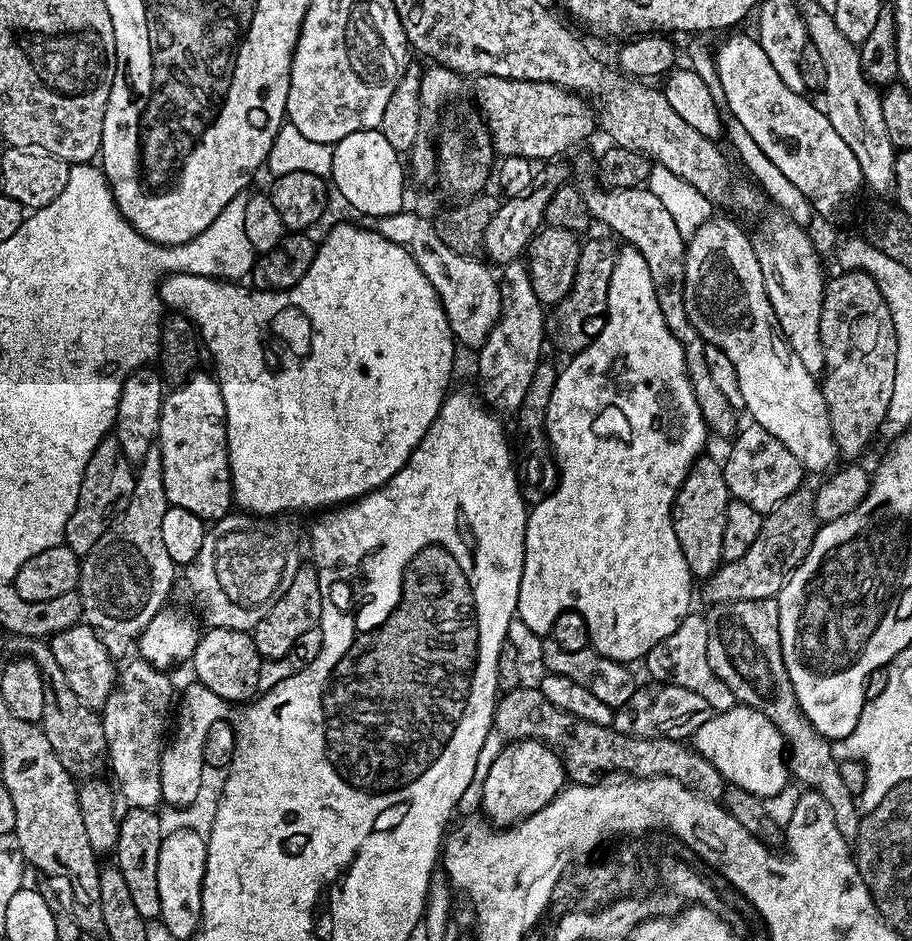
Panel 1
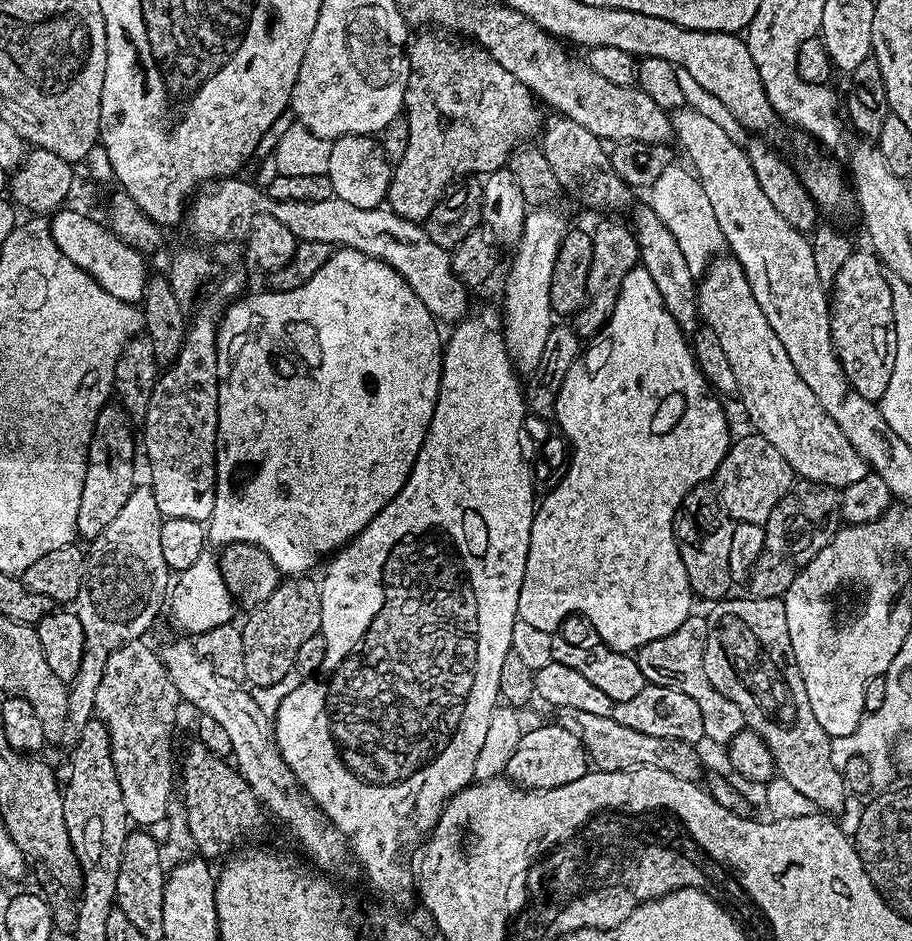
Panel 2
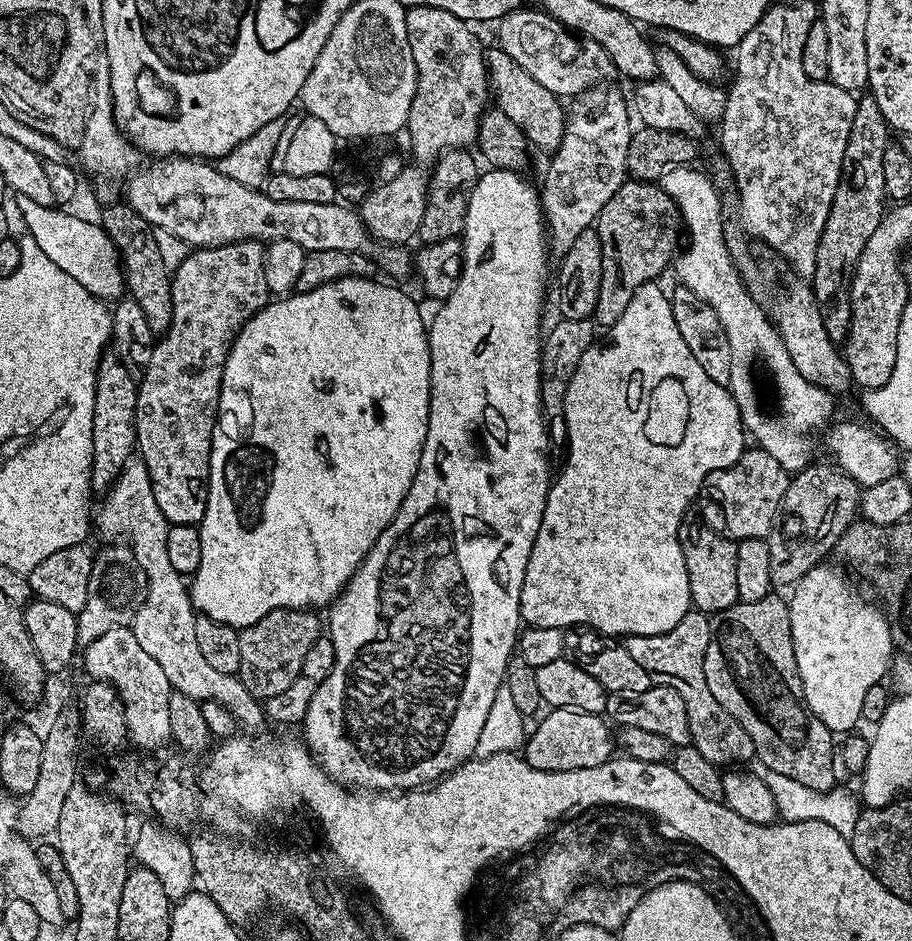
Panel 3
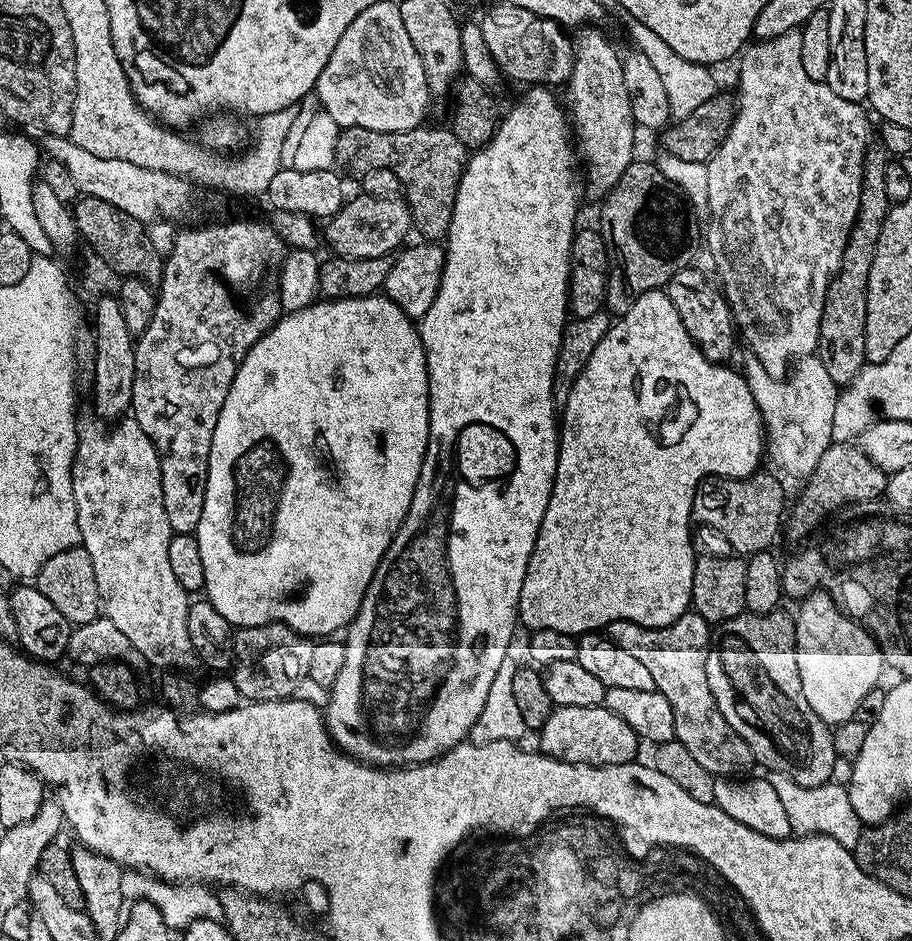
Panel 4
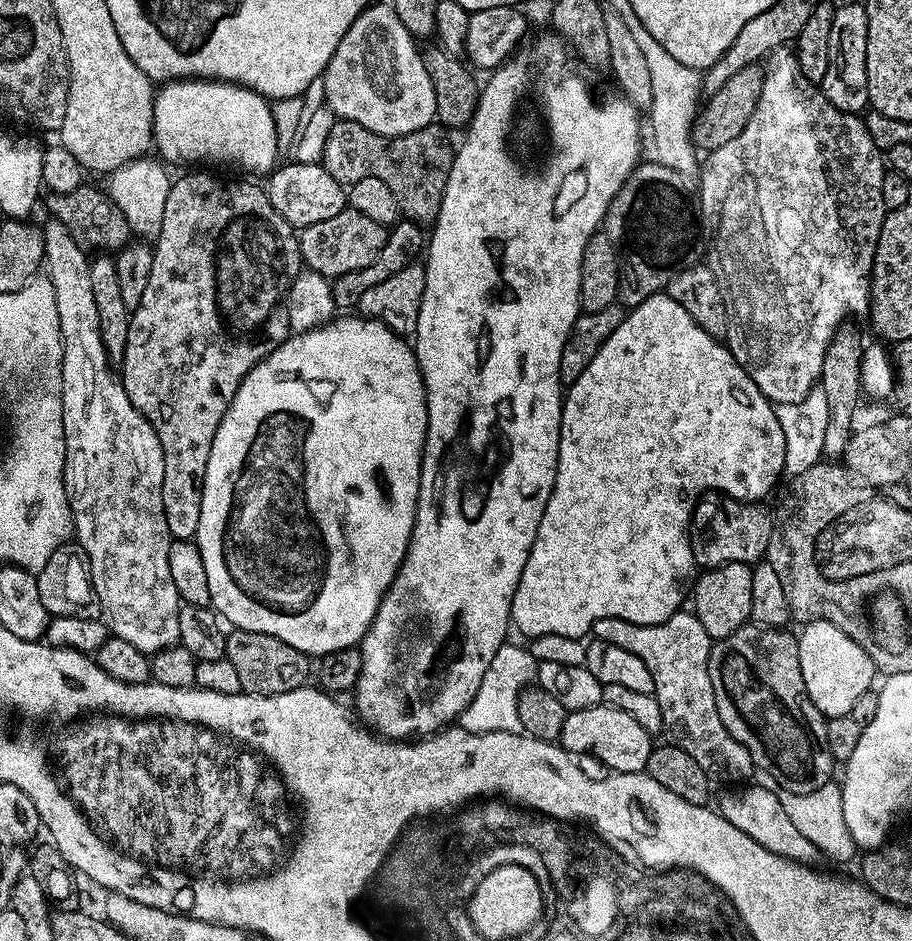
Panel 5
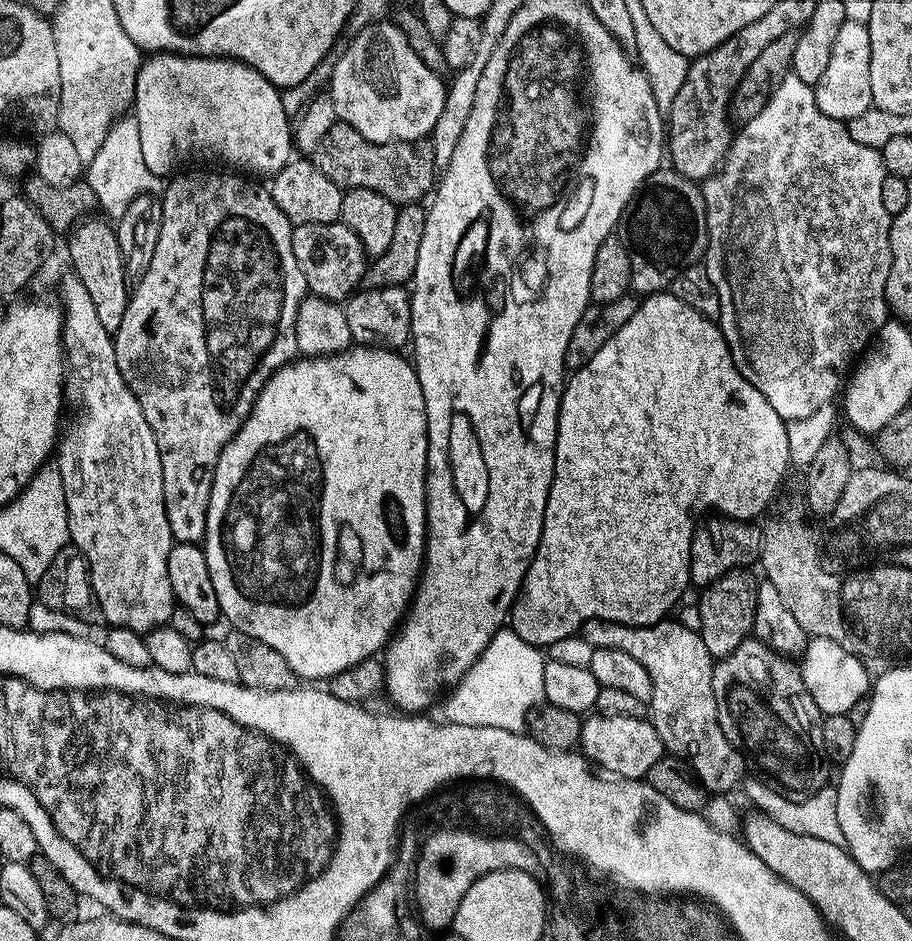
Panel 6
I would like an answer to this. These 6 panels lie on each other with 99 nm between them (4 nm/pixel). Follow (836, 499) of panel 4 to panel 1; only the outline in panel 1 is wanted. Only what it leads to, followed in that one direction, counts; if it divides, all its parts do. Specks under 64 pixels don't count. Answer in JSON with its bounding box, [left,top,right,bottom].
[703,486,816,605]

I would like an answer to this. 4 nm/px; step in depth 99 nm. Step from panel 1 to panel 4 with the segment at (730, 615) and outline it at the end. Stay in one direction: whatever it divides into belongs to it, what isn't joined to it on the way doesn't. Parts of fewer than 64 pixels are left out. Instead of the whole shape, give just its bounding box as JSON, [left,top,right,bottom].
[706,610,838,786]

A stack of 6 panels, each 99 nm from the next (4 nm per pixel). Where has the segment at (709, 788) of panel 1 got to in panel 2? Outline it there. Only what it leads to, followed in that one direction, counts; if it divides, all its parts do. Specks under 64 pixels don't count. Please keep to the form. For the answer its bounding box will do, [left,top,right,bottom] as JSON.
[570,712,703,782]

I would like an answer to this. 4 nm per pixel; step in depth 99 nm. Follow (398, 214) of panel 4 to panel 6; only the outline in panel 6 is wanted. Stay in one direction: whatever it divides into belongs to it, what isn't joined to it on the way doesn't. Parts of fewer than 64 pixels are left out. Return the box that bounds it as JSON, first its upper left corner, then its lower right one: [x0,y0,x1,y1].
[292,222,370,301]

